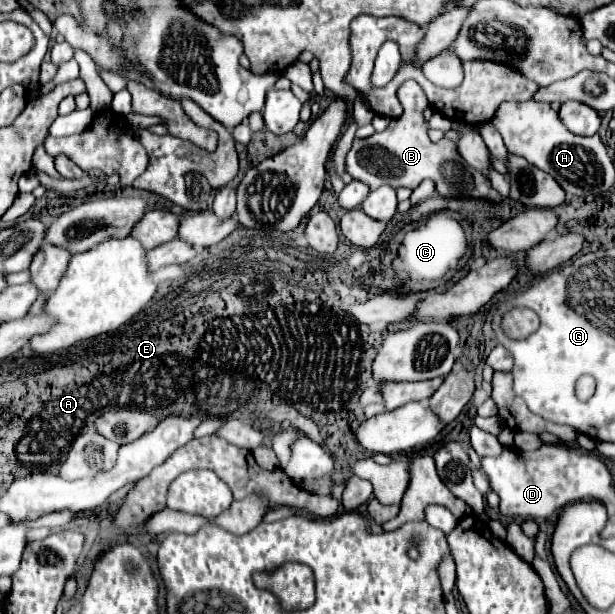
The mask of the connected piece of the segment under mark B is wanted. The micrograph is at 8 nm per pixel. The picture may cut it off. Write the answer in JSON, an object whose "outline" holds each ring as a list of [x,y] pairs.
{"outline":[[[405,81],[399,89],[399,101],[403,105],[403,115],[391,119],[389,127],[381,133],[373,133],[367,139],[355,139],[351,151],[347,153],[347,173],[353,179],[367,183],[371,189],[381,185],[391,185],[395,189],[409,187],[415,189],[423,179],[431,179],[441,197],[449,199],[485,199],[493,205],[501,203],[501,195],[491,187],[487,175],[473,169],[463,161],[457,145],[449,139],[433,143],[427,135],[427,121],[423,111],[429,101],[423,89],[415,81]]]}

